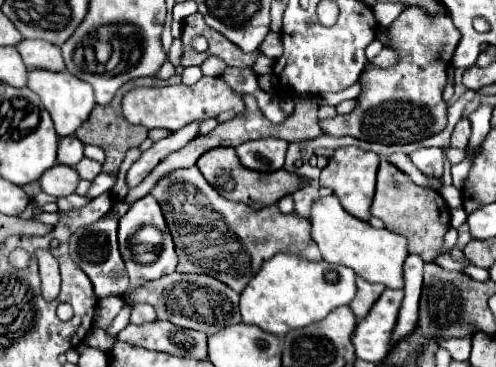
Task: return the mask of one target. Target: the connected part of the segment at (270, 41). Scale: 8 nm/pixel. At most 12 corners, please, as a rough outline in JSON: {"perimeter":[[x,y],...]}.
{"perimeter":[[271,33],[261,43],[261,53],[277,61],[281,57],[281,39]]}

